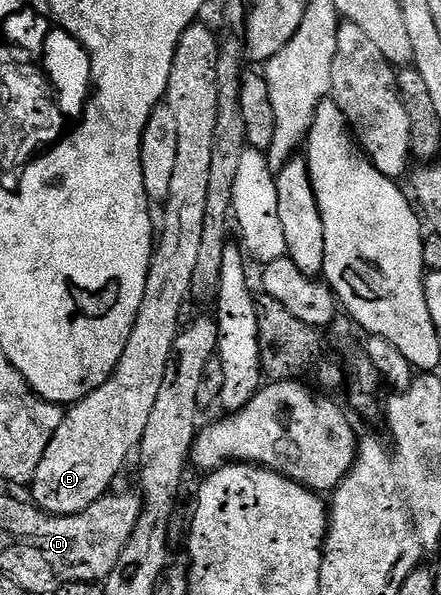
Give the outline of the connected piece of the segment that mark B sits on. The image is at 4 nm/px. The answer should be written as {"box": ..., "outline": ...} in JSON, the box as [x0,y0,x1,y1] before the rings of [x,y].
{"box":[31,21,221,515],"outline":[[[198,21],[189,26],[183,33],[183,37],[179,37],[179,45],[175,49],[175,61],[171,61],[171,77],[169,84],[165,90],[164,102],[171,109],[171,113],[175,113],[175,126],[179,129],[179,143],[177,152],[175,153],[175,173],[171,176],[171,193],[169,198],[164,200],[165,207],[165,224],[160,224],[159,227],[159,242],[153,249],[153,260],[149,266],[147,273],[147,289],[143,293],[143,305],[139,305],[139,317],[135,317],[135,325],[131,329],[131,337],[127,337],[127,349],[123,349],[123,357],[119,357],[119,365],[115,365],[115,369],[111,373],[111,377],[100,387],[91,392],[87,397],[80,399],[78,403],[72,404],[65,411],[63,421],[59,425],[59,429],[55,429],[55,433],[51,437],[51,441],[47,445],[47,453],[43,453],[43,461],[39,461],[39,469],[35,469],[35,477],[31,484],[33,496],[32,502],[36,504],[40,510],[46,515],[74,515],[83,509],[87,509],[95,501],[99,501],[104,495],[110,494],[113,482],[117,479],[117,474],[125,467],[125,462],[129,459],[129,454],[136,452],[141,446],[141,438],[147,430],[147,421],[151,417],[151,408],[155,405],[157,394],[159,394],[159,385],[163,385],[163,373],[167,373],[167,361],[171,357],[171,349],[175,345],[179,332],[182,330],[179,323],[179,309],[183,303],[191,299],[191,277],[195,277],[195,264],[199,258],[199,248],[201,238],[203,238],[203,217],[207,217],[207,180],[211,177],[211,149],[215,145],[215,117],[219,109],[219,85],[217,84],[217,62],[219,61],[219,53],[221,52],[221,43],[217,35],[209,27],[204,27],[204,22]]]}

